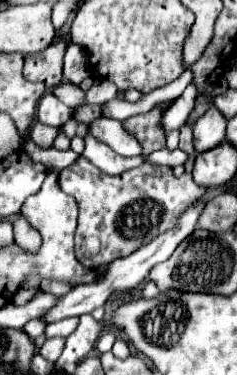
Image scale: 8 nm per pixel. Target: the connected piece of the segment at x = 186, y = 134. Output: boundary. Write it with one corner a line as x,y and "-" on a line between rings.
184,125
181,128
179,148
189,155
188,161
186,162
184,167
185,171
191,173
196,157
195,154
197,155
197,152
193,147
193,131
191,126

